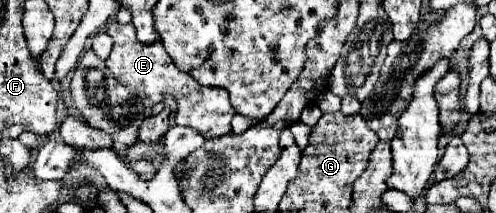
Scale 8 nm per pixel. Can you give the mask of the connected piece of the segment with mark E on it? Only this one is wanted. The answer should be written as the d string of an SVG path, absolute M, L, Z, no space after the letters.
M113 20L109 24L107 34L113 38L113 50L109 58L105 60L111 74L121 82L123 86L135 90L143 102L143 106L151 108L157 102L163 102L165 98L173 98L177 102L177 120L175 124L189 126L199 130L205 138L217 138L231 132L231 118L235 116L235 110L231 106L229 94L223 88L209 88L195 82L195 78L183 70L179 70L173 62L173 58L163 48L161 40L155 40L153 44L143 44L137 40L133 24L119 24Z

